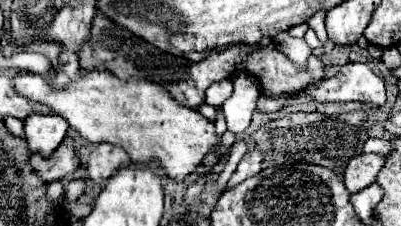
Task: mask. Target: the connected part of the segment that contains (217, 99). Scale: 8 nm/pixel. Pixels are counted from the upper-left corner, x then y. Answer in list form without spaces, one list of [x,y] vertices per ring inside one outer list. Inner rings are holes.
[[[224,79],[224,81],[212,83],[206,89],[206,103],[212,105],[212,107],[220,107],[230,95],[232,95],[232,81],[230,79]]]

